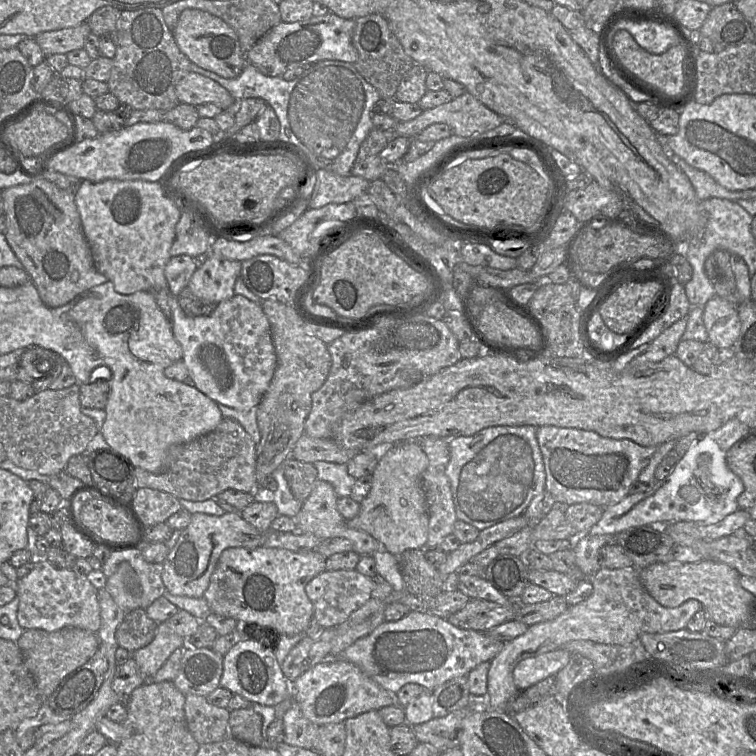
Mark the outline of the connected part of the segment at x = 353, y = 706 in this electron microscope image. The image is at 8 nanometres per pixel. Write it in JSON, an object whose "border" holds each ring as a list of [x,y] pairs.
{"border":[[[341,658],[325,659],[290,685],[294,703],[309,721],[318,726],[344,722],[370,710],[398,704],[395,693],[384,689],[358,666]]]}

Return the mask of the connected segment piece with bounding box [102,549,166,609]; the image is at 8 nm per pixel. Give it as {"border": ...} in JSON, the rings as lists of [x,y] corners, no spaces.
{"border":[[[129,549],[111,552],[108,560],[103,563],[102,572],[107,578],[110,577],[123,561],[130,563],[139,577],[142,588],[140,608],[146,609],[166,590],[162,581],[163,564],[149,563],[139,549]]]}

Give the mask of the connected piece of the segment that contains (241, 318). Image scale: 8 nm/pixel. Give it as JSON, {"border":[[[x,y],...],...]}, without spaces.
{"border":[[[170,293],[169,304],[172,311],[172,331],[180,344],[189,376],[195,387],[214,400],[230,408],[247,412],[260,404],[277,367],[277,355],[270,333],[270,323],[260,304],[248,300],[242,295],[221,301],[208,316],[187,316],[181,309],[177,296]]]}

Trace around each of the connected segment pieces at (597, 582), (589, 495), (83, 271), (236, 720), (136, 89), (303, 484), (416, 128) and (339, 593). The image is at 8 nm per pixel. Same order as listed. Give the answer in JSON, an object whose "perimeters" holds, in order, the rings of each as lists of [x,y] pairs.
{"perimeters":[[[[635,567],[600,568],[587,578],[593,585],[593,593],[588,599],[569,606],[564,613],[553,620],[529,626],[524,634],[504,643],[500,652],[491,660],[488,671],[488,692],[485,699],[487,708],[506,711],[507,704],[520,692],[513,680],[514,668],[526,658],[556,650],[576,640],[628,645],[639,641],[643,633],[666,633],[684,629],[694,614],[703,609],[703,605],[694,599],[686,601],[677,608],[662,606],[646,591]]],[[[550,425],[538,427],[536,436],[546,473],[545,489],[559,506],[589,503],[608,507],[619,503],[657,450],[656,446],[643,447],[628,439],[615,440],[593,431]]],[[[35,178],[28,184],[6,188],[2,190],[2,194],[7,217],[7,230],[4,234],[6,241],[29,274],[30,281],[47,307],[63,306],[86,290],[108,281],[94,265],[90,247],[82,232],[74,194],[44,178]]],[[[253,708],[230,711],[229,736],[252,746],[262,745],[262,717]]],[[[161,9],[121,11],[109,36],[116,47],[116,53],[107,84],[109,92],[120,103],[134,110],[170,110],[180,103],[175,87],[190,72],[191,61],[178,48]]],[[[290,457],[283,462],[282,467],[293,496],[297,500],[305,502],[317,480],[317,470],[313,463],[301,462]]],[[[467,91],[448,103],[424,110],[413,120],[397,122],[394,130],[398,137],[415,139],[428,126],[444,123],[451,128],[454,135],[472,137],[484,134],[503,122],[503,117]]],[[[356,569],[323,571],[305,586],[313,605],[313,618],[322,628],[336,627],[371,598],[375,584],[376,577],[367,577]]]]}

